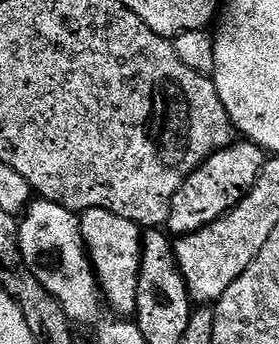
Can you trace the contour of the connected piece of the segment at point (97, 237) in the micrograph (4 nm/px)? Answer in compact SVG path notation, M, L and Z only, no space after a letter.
M104 208L81 211L80 221L86 251L90 254L90 263L94 265L94 274L98 278L105 305L109 309L111 306L118 313L115 315L133 315L136 311L136 292L142 263L143 227L136 225L132 220L124 220L124 216L116 216L116 212L108 212Z

